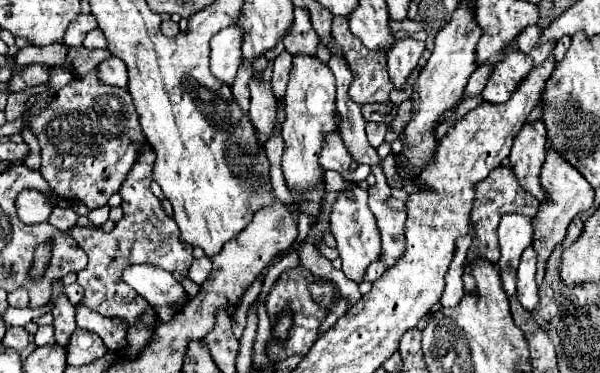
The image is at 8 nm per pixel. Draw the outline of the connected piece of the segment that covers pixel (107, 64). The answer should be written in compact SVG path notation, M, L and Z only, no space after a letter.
M109 58L109 60L103 60L99 66L97 66L97 72L99 72L99 78L103 84L109 84L109 86L119 86L119 88L125 88L127 86L127 72L125 72L125 62L119 60L119 58Z

